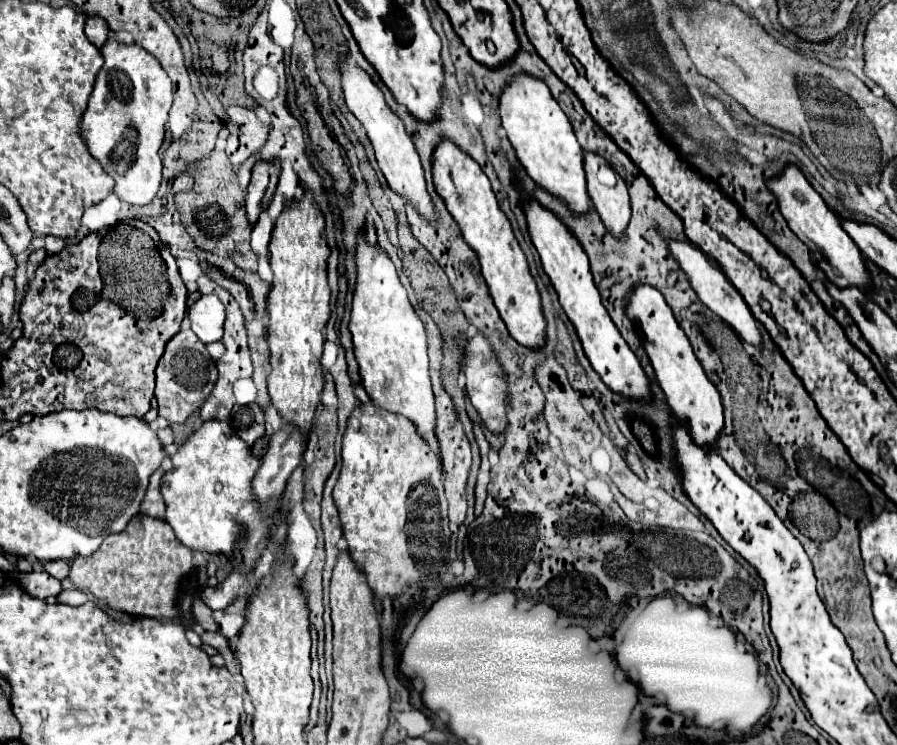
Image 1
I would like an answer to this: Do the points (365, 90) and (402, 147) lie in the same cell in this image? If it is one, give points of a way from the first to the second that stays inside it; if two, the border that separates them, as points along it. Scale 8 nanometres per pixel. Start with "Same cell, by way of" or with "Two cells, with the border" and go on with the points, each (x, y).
Same cell, by way of (379, 119)

